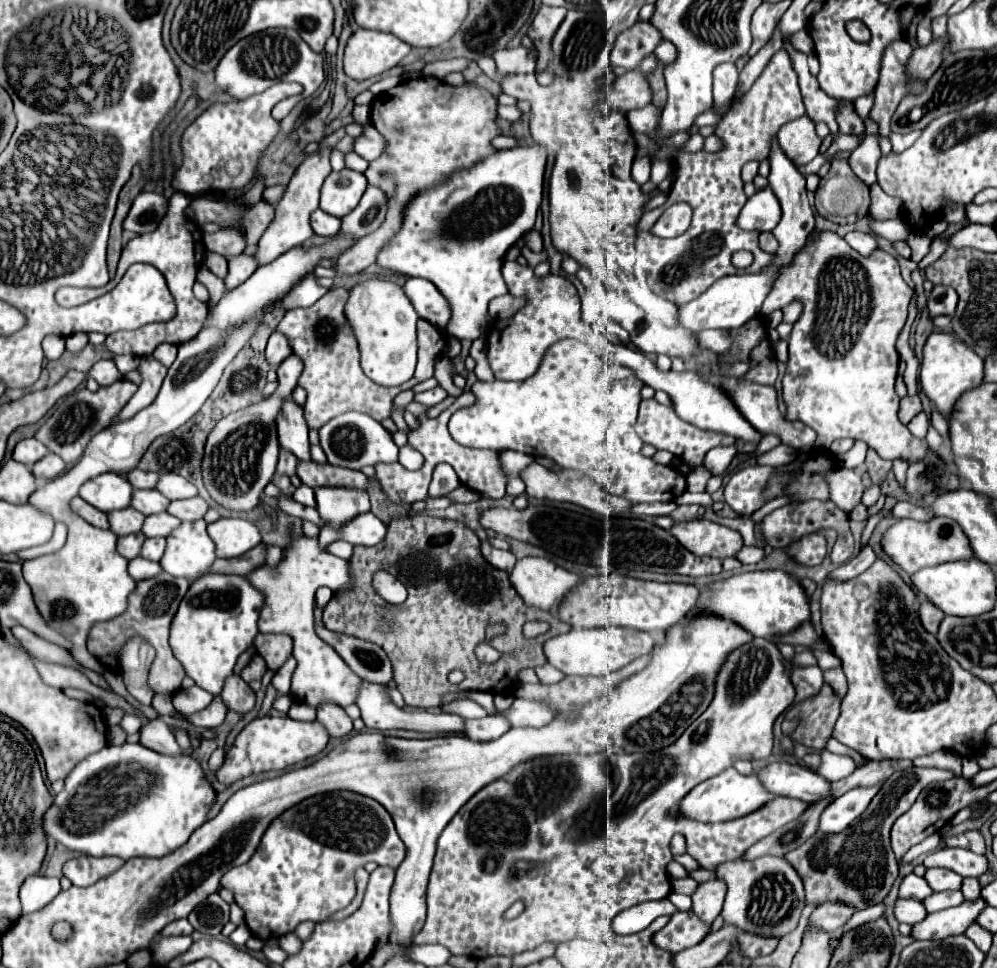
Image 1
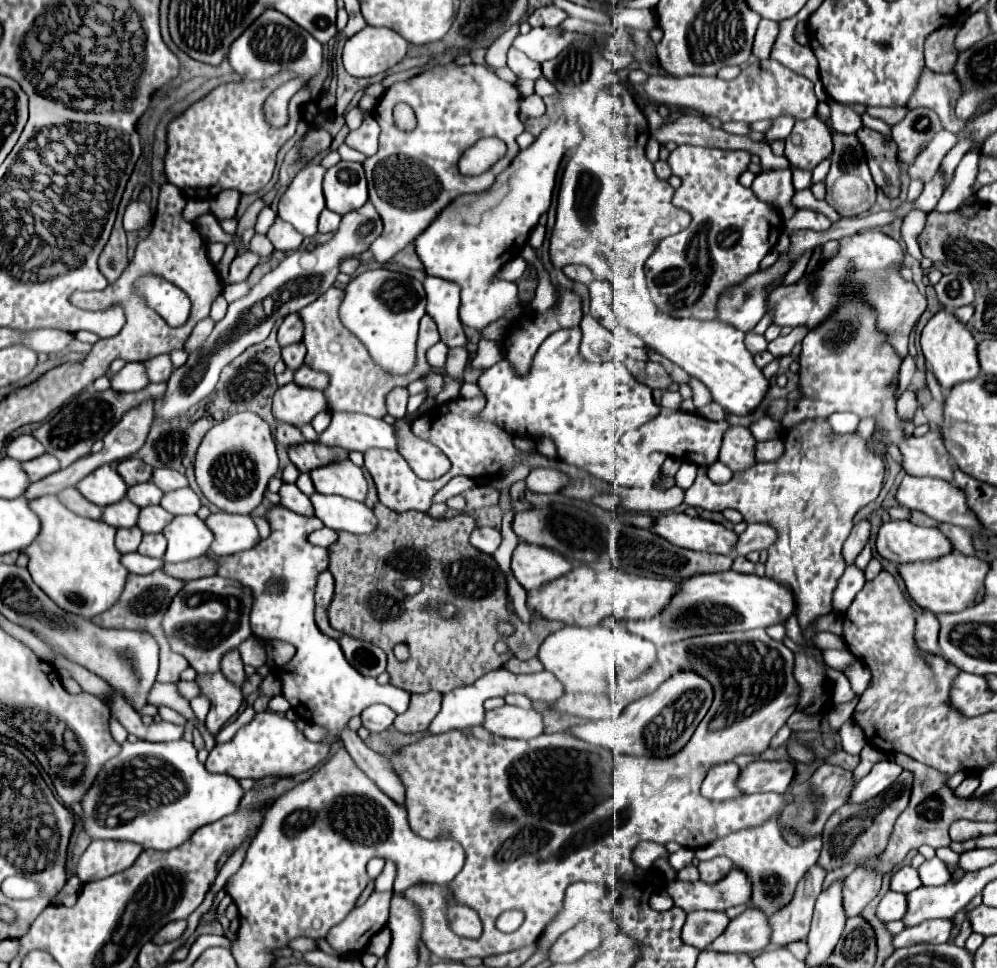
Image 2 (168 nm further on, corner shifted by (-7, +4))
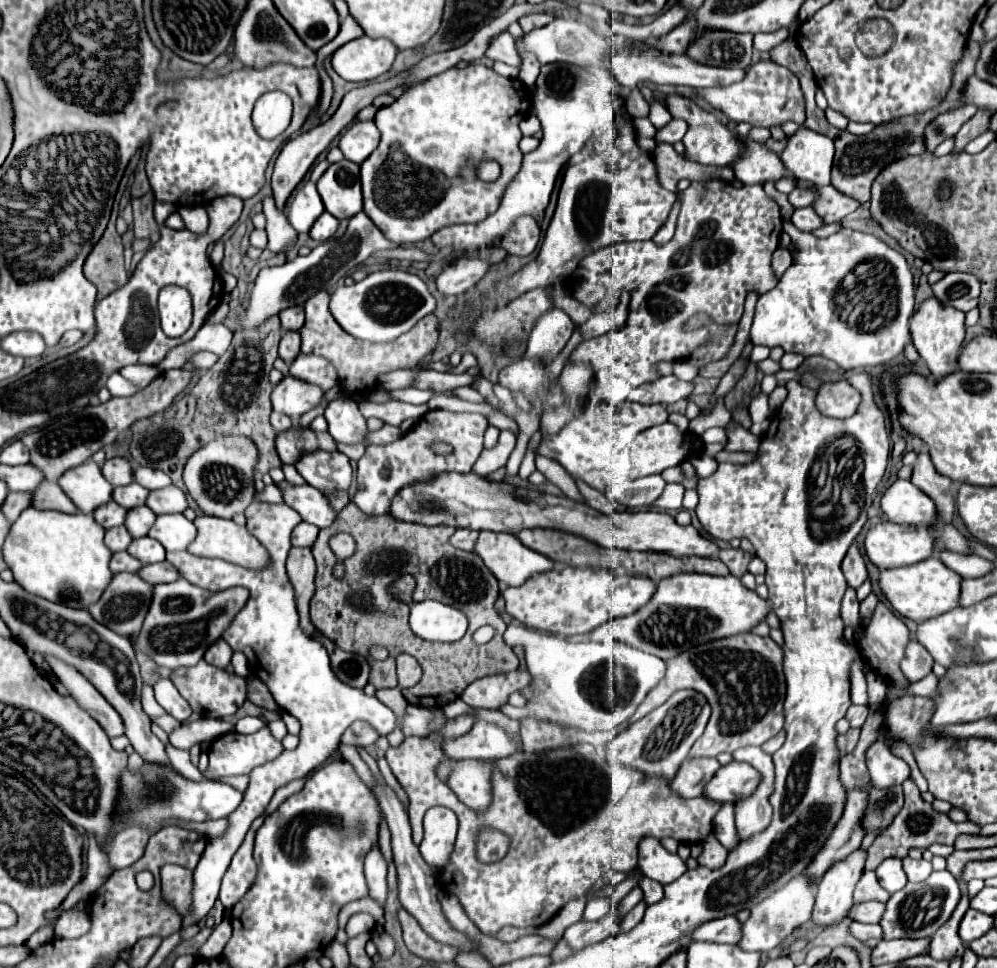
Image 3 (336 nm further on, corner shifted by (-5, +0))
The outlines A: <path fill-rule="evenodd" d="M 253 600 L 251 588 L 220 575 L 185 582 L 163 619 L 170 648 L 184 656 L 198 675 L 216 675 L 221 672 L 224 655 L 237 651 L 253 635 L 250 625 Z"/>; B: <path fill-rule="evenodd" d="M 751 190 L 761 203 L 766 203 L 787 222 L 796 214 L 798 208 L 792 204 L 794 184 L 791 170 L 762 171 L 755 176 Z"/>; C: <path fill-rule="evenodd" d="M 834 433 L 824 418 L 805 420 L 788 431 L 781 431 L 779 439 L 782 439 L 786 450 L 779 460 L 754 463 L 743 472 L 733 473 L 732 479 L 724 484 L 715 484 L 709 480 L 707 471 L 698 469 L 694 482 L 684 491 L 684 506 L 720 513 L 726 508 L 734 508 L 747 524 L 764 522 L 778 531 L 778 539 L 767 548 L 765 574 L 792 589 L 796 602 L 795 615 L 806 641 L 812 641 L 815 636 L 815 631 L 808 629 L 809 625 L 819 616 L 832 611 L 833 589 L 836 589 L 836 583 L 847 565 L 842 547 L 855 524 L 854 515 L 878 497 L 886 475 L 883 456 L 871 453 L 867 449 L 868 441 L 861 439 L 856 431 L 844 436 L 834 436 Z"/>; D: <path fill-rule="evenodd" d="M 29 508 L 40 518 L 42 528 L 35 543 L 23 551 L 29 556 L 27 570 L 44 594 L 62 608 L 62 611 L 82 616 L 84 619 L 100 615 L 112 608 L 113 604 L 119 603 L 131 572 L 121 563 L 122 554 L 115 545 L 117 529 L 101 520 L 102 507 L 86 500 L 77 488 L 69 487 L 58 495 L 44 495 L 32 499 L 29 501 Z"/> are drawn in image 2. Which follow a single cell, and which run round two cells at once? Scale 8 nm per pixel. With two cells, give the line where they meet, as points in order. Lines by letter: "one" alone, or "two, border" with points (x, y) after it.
A: one
B: one
C: one
D: two, border (57, 495), (66, 507), (77, 514), (92, 519), (100, 519)

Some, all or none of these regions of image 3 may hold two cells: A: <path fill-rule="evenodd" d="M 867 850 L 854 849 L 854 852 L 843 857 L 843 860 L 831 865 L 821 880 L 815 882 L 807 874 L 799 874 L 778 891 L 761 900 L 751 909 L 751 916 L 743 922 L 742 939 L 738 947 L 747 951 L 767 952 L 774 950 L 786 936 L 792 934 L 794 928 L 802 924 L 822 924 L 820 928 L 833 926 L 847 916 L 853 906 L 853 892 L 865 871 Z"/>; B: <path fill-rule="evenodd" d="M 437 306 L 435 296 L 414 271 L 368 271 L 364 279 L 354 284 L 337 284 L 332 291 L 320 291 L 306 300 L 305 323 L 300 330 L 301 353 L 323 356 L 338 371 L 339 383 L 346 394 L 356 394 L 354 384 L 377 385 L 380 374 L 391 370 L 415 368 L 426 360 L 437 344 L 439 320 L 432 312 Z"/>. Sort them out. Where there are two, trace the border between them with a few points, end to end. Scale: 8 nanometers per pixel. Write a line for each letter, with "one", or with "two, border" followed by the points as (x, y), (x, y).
A: two, border (816, 882), (814, 885), (815, 897), (810, 923)
B: two, border (330, 292), (328, 308), (333, 319), (350, 334), (367, 341), (389, 341), (431, 313)

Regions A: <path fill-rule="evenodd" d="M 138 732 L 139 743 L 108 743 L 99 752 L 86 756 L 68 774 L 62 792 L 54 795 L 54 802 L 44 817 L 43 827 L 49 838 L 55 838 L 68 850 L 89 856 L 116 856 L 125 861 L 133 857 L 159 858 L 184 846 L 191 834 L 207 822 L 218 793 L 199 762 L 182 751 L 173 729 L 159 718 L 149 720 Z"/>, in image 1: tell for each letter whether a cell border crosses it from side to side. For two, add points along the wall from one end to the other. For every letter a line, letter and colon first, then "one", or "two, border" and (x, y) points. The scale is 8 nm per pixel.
A: two, border (139, 743), (170, 755), (182, 752)

